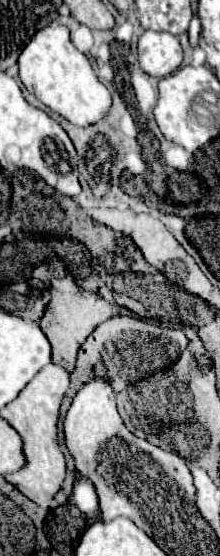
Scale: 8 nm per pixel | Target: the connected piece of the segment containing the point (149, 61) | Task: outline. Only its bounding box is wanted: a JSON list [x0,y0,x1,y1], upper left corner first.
[139,30,183,76]

